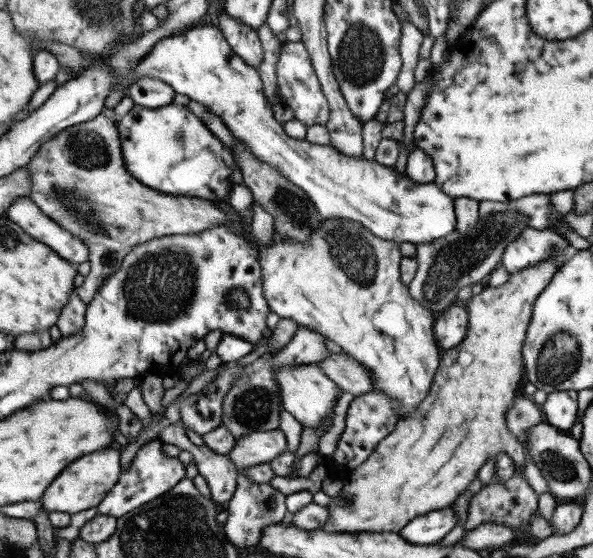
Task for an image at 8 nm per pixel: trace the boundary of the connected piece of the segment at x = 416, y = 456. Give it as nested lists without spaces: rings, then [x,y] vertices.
[[[545,259],[536,265],[522,268],[508,275],[507,282],[501,284],[501,286],[495,286],[491,288],[485,286],[482,292],[470,297],[465,304],[465,309],[469,313],[469,330],[466,332],[465,338],[458,346],[449,348],[444,351],[442,360],[439,363],[438,370],[435,371],[433,382],[430,384],[430,390],[427,391],[425,398],[422,400],[419,406],[414,408],[414,411],[410,412],[410,415],[406,416],[406,419],[400,420],[395,430],[391,432],[387,438],[383,439],[379,443],[378,448],[374,451],[374,454],[370,456],[359,468],[354,470],[354,473],[350,478],[344,482],[343,488],[339,494],[332,498],[329,506],[331,508],[331,520],[329,524],[325,525],[321,530],[327,530],[327,532],[397,532],[403,531],[403,528],[407,527],[407,524],[414,520],[414,518],[426,515],[429,512],[445,509],[450,507],[457,497],[462,494],[471,483],[471,480],[476,477],[477,470],[485,464],[486,458],[489,456],[495,456],[497,452],[504,452],[511,458],[515,464],[516,470],[523,470],[523,464],[525,458],[523,457],[522,442],[518,441],[515,436],[511,434],[511,431],[506,427],[505,413],[506,410],[513,404],[513,399],[516,397],[515,392],[519,388],[519,382],[521,382],[521,376],[524,374],[523,361],[522,361],[522,346],[525,336],[525,329],[530,322],[530,316],[534,300],[539,296],[539,293],[547,287],[549,280],[554,276],[558,266],[553,259]]]

